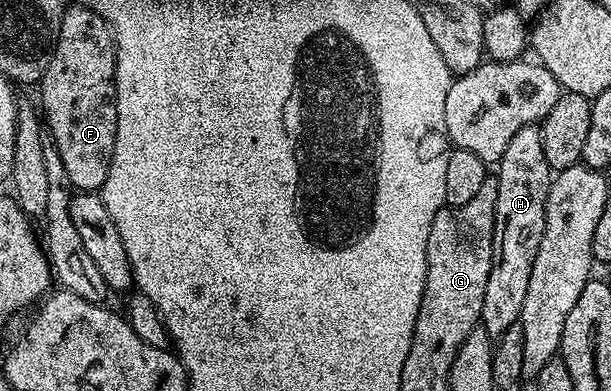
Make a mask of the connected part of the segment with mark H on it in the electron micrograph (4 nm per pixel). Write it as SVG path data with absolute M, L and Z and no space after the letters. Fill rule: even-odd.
M524 125L528 127L517 126L513 130L510 141L506 145L506 153L502 153L498 164L498 174L495 176L498 181L498 205L494 209L494 237L492 238L492 264L490 265L490 277L486 281L486 297L482 297L482 313L480 314L480 323L492 337L499 337L510 329L510 325L520 322L522 305L526 302L526 289L530 286L530 269L534 269L534 257L538 257L538 245L542 245L542 233L546 229L546 197L550 193L550 185L554 178L552 166L546 161L546 153L542 153L542 137L540 128L536 125Z

